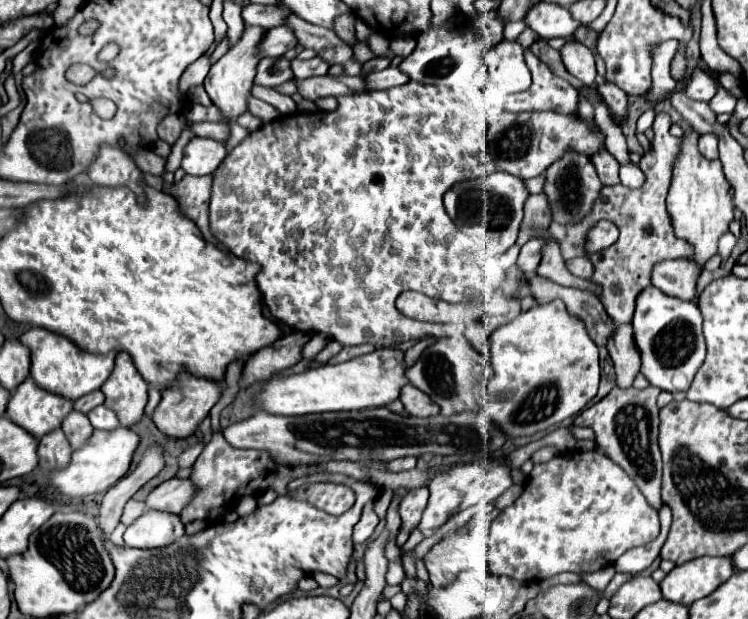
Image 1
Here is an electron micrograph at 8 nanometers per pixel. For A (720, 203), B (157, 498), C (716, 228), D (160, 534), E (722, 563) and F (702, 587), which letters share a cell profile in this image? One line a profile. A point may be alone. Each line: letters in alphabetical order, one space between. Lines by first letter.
A C
B
D
E F

